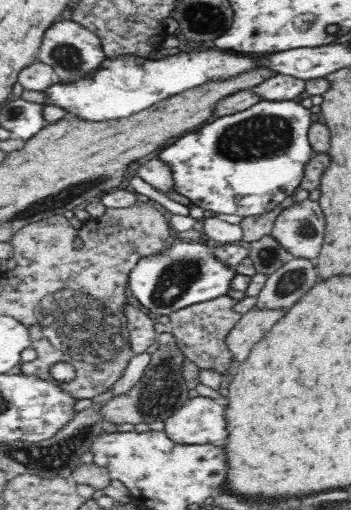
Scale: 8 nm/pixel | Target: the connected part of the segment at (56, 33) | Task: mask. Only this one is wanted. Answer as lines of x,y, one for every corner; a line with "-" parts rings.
68,17
62,22
54,22
53,26
46,30
37,56
38,61
54,69
56,82
69,86
72,86
72,82
80,82
82,78
92,78
91,74
97,73
105,58
99,36

